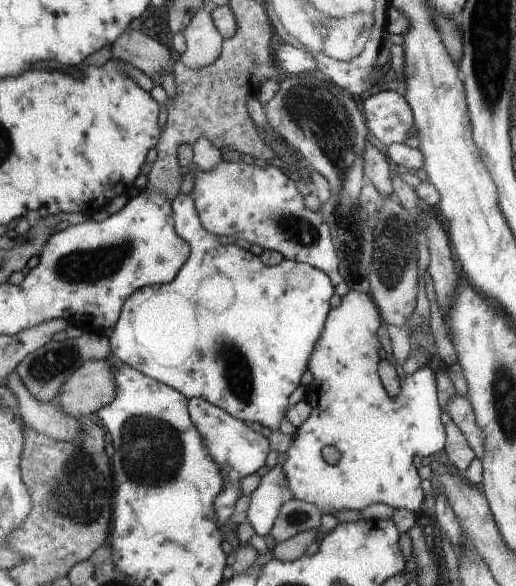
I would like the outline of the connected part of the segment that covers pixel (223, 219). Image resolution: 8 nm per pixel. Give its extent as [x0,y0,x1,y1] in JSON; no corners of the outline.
[191,160,351,296]

